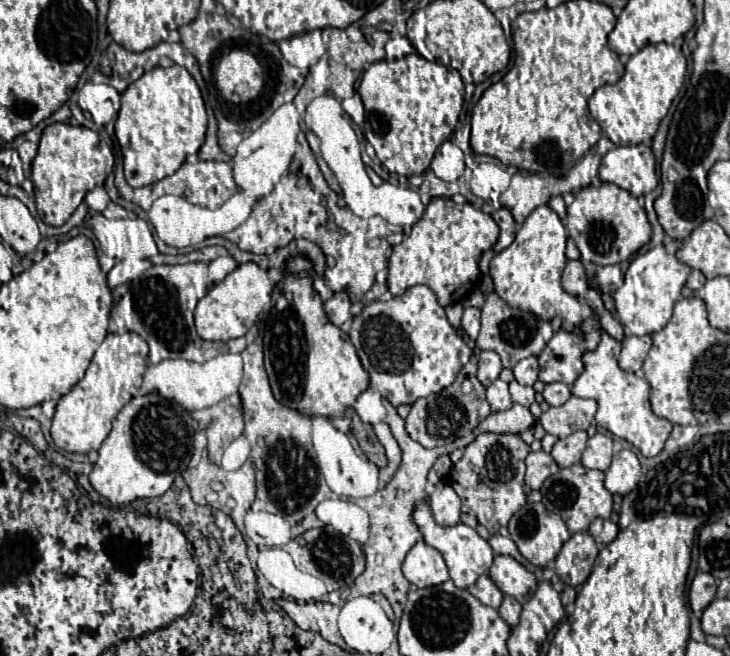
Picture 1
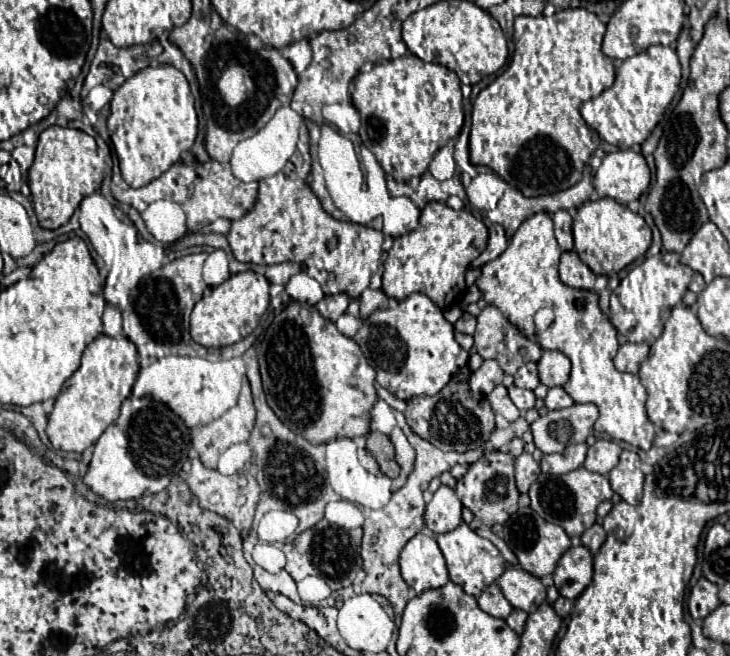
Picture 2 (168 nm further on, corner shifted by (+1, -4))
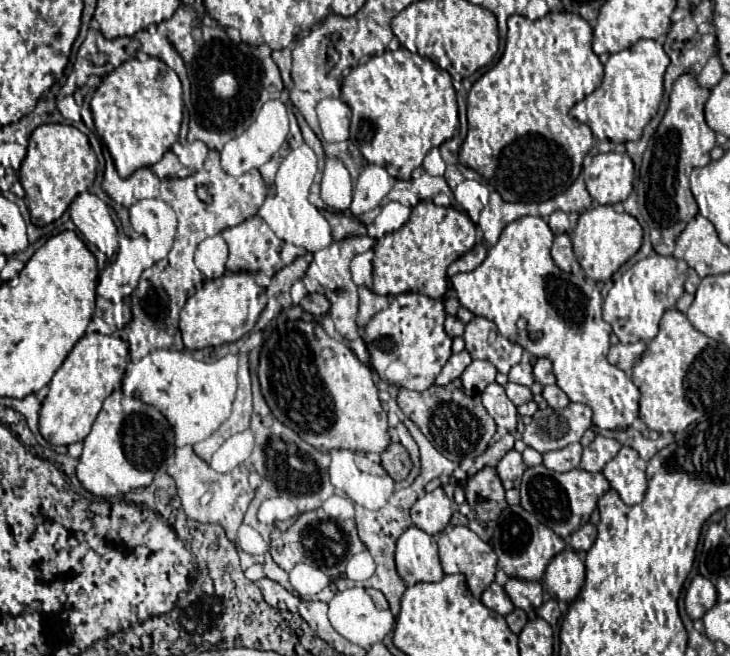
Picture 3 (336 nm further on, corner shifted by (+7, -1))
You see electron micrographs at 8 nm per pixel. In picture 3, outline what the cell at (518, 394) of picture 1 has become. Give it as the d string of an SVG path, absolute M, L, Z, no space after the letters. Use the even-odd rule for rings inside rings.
M507 383L505 385L505 391L507 391L507 397L515 403L515 405L523 405L527 401L533 399L531 395L531 389L525 387L525 385L517 385L517 383Z

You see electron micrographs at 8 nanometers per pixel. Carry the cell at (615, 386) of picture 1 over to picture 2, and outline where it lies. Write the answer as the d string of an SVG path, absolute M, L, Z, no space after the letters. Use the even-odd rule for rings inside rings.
M535 214L519 226L507 250L483 266L477 286L487 304L497 306L503 316L517 326L521 326L521 322L533 322L539 308L551 308L555 312L553 324L543 332L537 330L535 338L543 348L561 350L571 360L571 376L563 386L565 392L575 402L593 402L599 408L599 420L595 422L597 432L607 432L615 440L649 450L657 432L645 412L647 392L639 376L623 374L613 366L613 356L619 348L617 330L599 310L595 292L575 290L559 280L559 258L561 248L555 240L551 214Z

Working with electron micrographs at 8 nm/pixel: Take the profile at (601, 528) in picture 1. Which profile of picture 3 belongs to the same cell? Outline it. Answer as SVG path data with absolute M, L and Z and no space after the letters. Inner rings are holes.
M587 523L587 525L583 525L579 531L575 531L575 533L571 535L569 545L571 545L571 549L577 551L577 553L579 553L579 551L589 551L591 545L593 545L593 541L595 541L595 537L597 537L597 527L591 525L591 523Z

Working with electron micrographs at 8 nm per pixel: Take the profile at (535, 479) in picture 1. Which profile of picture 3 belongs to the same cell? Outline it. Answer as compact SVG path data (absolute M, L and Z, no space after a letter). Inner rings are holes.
M513 449L513 451L509 451L509 453L499 461L499 465L497 465L495 469L497 469L497 475L499 475L503 487L505 487L505 489L513 489L513 487L519 487L519 479L521 479L521 475L525 473L527 465L525 465L521 453L517 453L517 451Z

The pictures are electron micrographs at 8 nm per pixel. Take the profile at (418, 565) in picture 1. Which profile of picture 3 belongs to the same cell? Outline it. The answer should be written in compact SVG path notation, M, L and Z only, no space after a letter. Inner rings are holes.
M415 525L399 537L395 561L397 573L407 585L421 581L435 583L445 577L437 555L437 537L427 535Z

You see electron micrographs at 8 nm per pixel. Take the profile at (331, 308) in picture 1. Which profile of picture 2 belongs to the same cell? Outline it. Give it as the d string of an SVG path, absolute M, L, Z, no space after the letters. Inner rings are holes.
M341 292L341 294L329 294L329 296L325 296L325 298L317 304L317 310L319 310L321 316L325 316L327 320L337 322L337 318L339 318L341 314L345 314L347 306L349 306L349 296Z

